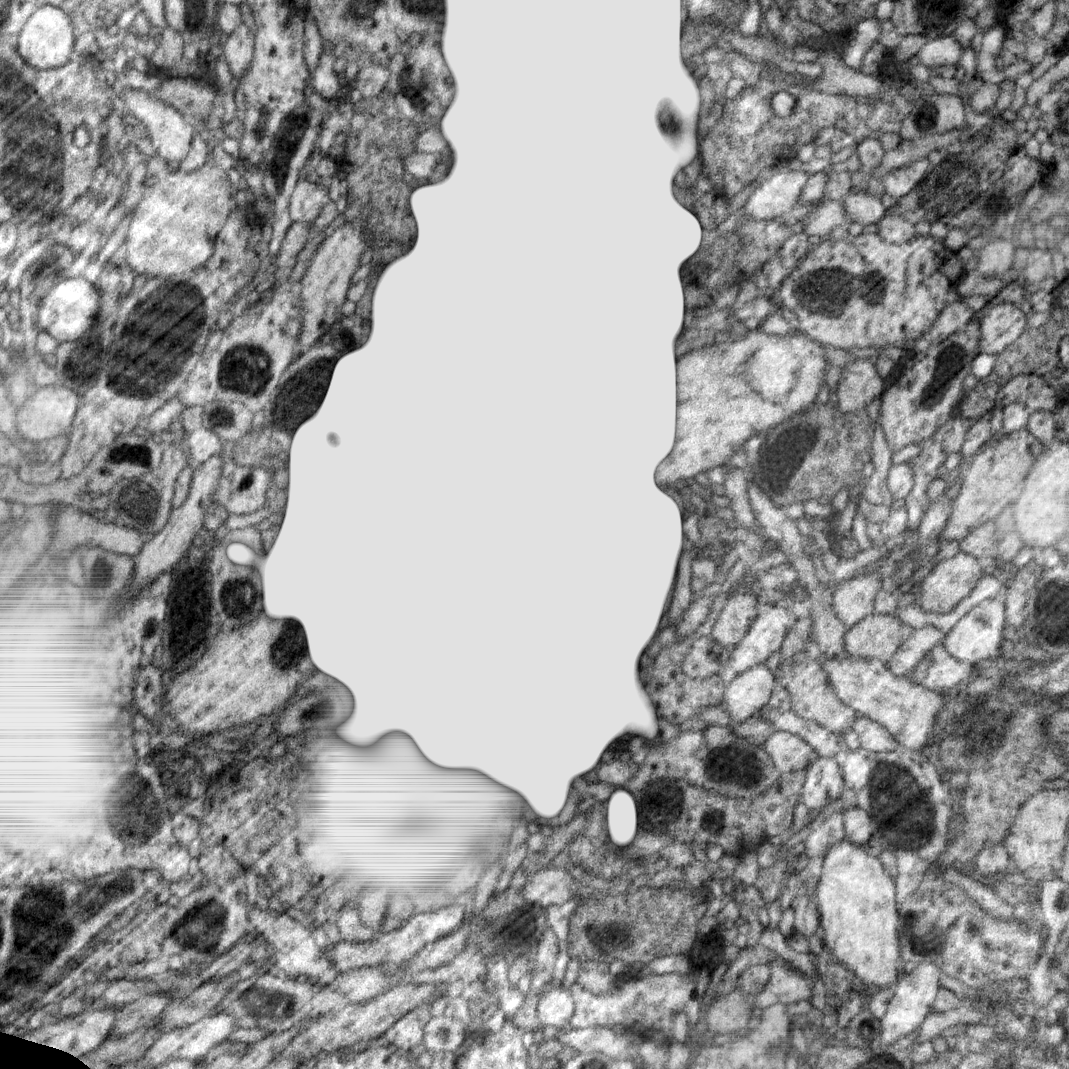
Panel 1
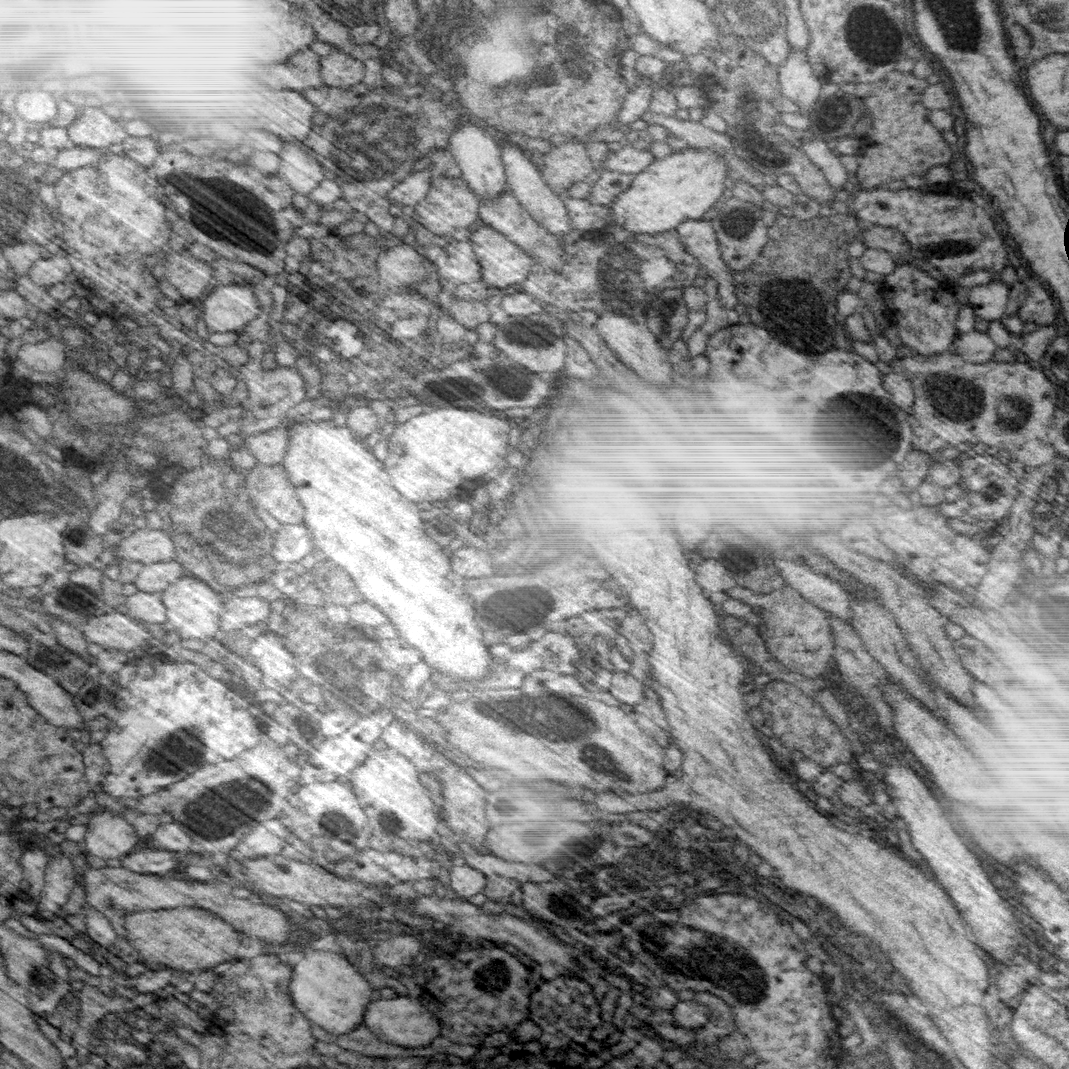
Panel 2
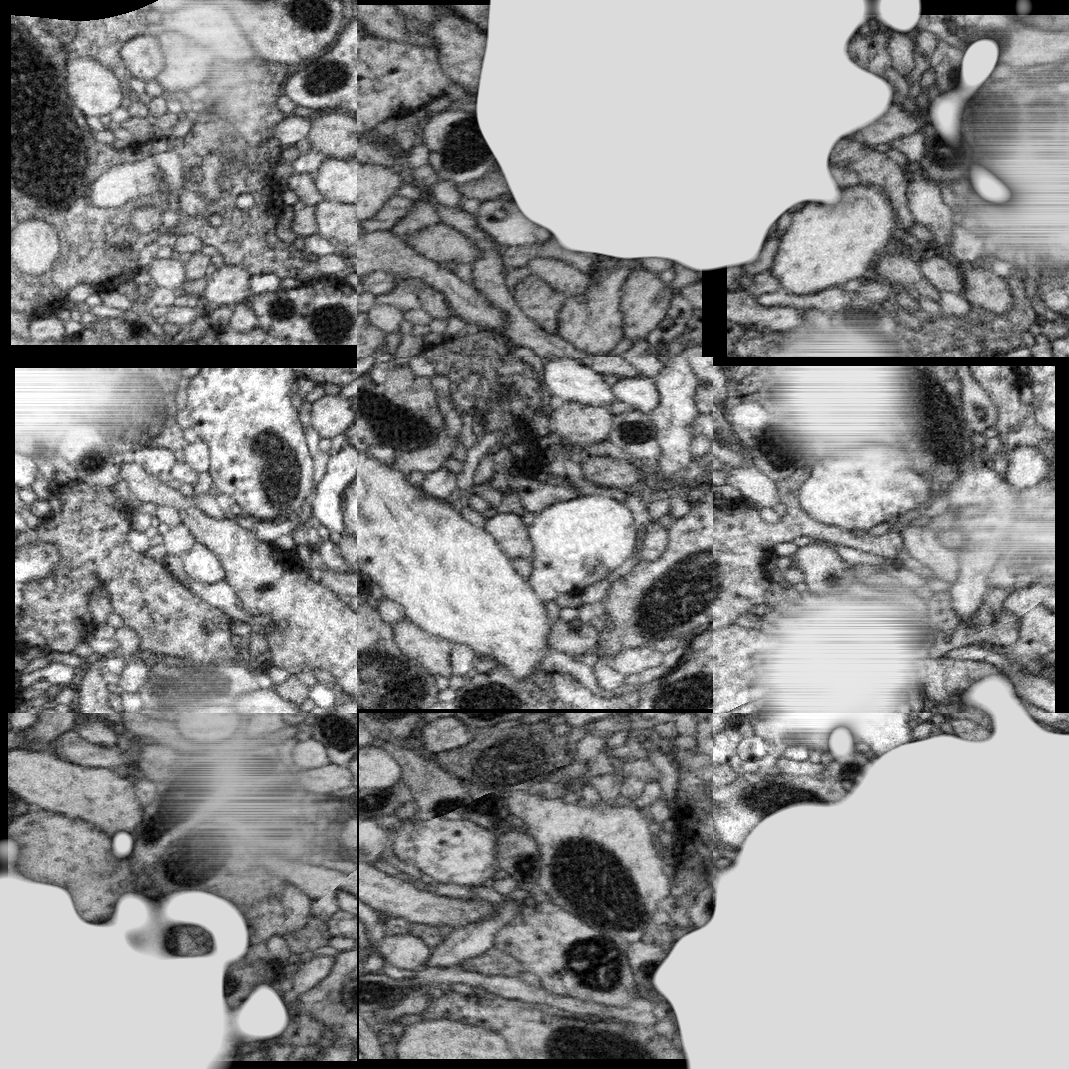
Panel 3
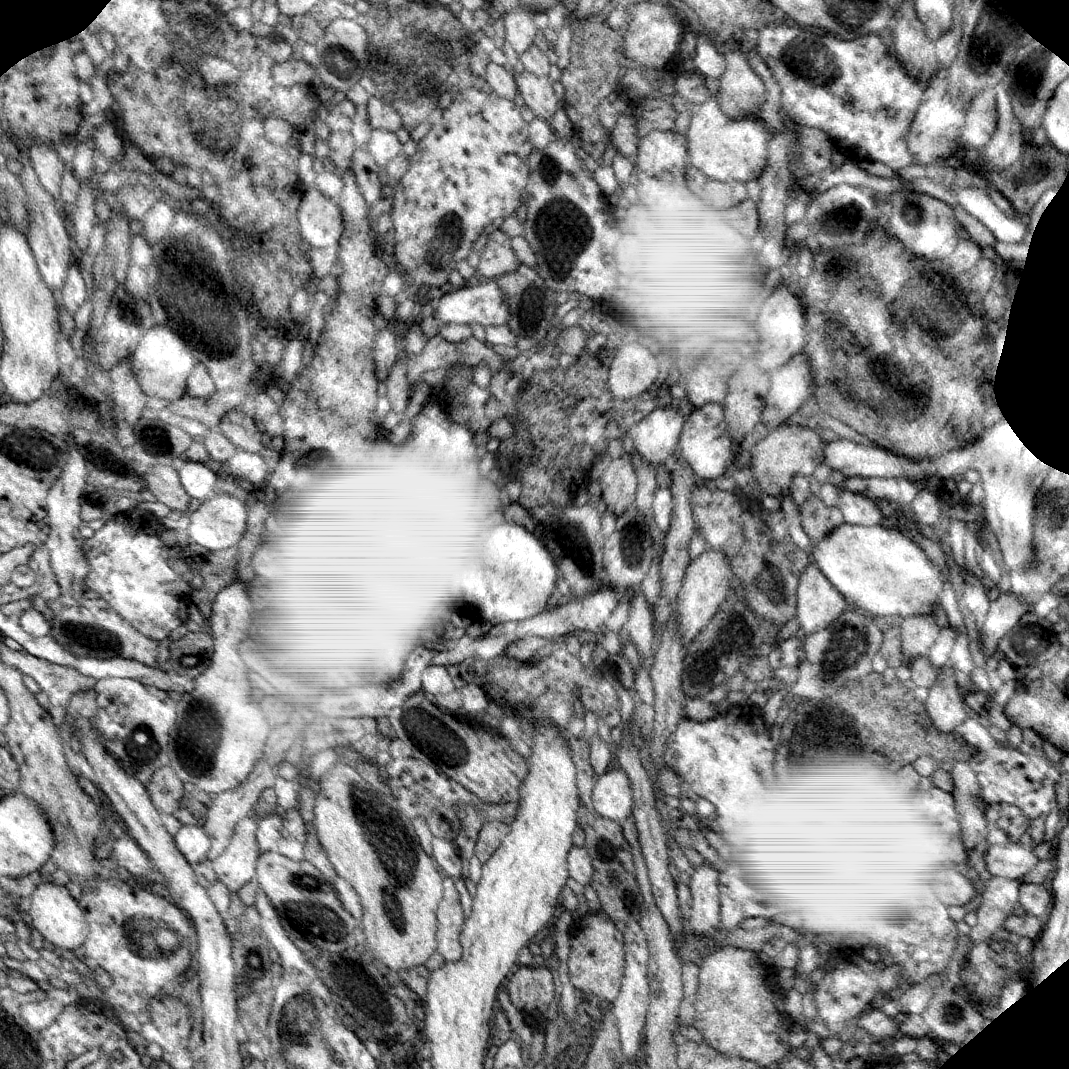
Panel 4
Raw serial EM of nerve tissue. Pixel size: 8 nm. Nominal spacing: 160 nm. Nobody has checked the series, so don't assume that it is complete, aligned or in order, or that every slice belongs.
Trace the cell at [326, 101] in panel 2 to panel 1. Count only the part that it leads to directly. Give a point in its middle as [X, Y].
[948, 581]

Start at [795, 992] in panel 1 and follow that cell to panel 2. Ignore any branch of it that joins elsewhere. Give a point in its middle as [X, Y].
[797, 82]

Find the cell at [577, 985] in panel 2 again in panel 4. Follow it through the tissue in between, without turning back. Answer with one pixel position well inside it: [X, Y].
[170, 1028]

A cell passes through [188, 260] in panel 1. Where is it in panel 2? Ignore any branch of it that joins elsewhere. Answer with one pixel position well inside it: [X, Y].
[189, 940]

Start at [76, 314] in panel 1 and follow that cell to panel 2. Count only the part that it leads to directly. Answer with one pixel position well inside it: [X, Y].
[328, 990]

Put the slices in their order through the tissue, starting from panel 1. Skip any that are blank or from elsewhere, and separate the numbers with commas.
1, 3, 4, 2

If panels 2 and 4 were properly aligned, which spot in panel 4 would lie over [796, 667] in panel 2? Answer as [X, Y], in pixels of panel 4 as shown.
[567, 975]

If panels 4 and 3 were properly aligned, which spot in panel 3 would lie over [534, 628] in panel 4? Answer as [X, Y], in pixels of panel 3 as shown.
[643, 545]

